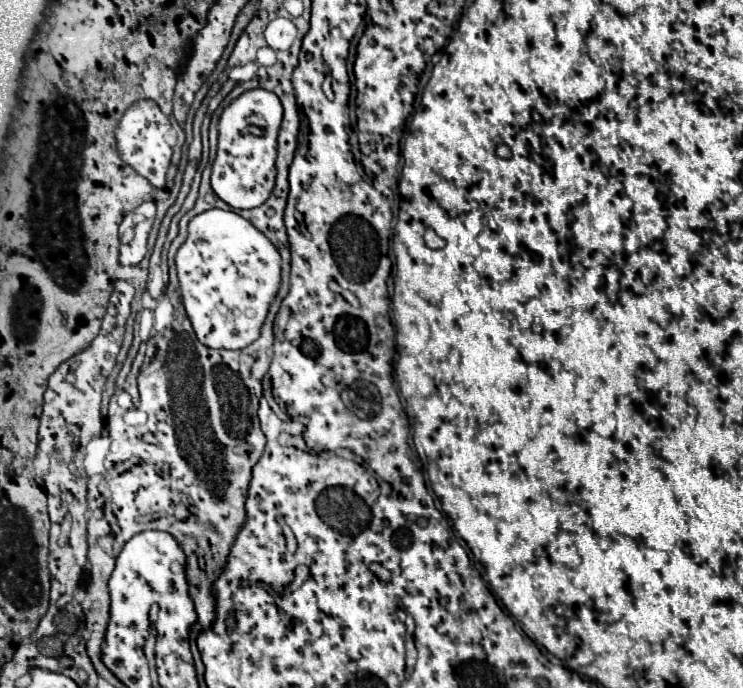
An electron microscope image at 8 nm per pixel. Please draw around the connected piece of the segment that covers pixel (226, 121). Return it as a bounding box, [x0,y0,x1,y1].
[212,88,282,208]

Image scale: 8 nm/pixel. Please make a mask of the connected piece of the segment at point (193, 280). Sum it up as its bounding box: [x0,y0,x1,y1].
[176,208,280,350]

